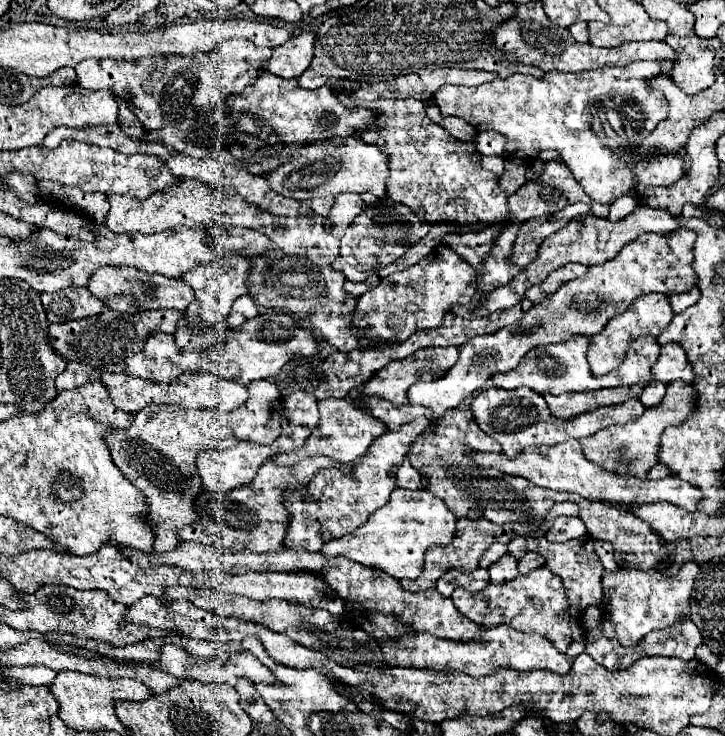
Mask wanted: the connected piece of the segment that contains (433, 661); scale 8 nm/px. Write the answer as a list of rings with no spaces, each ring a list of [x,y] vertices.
[[[507,625],[499,627],[483,627],[483,637],[479,641],[461,643],[461,641],[447,641],[439,639],[427,633],[411,635],[407,641],[381,641],[381,649],[385,655],[385,661],[391,667],[413,667],[413,669],[431,669],[431,671],[461,671],[471,677],[483,677],[491,675],[497,669],[515,669],[515,671],[533,671],[533,669],[547,669],[555,671],[559,675],[569,673],[573,659],[569,659],[565,653],[557,651],[551,641],[537,633],[521,633]]]

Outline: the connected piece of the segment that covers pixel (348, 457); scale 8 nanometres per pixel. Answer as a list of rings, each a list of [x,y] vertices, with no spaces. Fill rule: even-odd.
[[[329,397],[325,401],[319,401],[319,409],[321,409],[321,423],[317,425],[315,433],[307,439],[307,445],[303,445],[303,449],[297,449],[297,451],[291,451],[291,453],[281,453],[281,455],[275,455],[271,459],[275,459],[281,465],[293,465],[293,463],[299,463],[301,459],[307,459],[307,457],[325,455],[325,457],[333,457],[337,461],[349,463],[349,461],[355,461],[361,455],[365,455],[369,445],[379,435],[383,435],[387,431],[387,425],[383,421],[371,417],[369,413],[355,407],[347,399]]]

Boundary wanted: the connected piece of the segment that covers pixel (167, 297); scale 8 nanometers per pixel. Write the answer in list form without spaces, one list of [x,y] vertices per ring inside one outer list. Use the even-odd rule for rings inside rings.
[[[99,269],[95,277],[89,281],[89,291],[103,301],[107,293],[131,293],[133,297],[139,297],[141,311],[147,309],[179,309],[183,311],[193,301],[193,291],[185,281],[169,281],[167,277],[139,273],[139,269]]]

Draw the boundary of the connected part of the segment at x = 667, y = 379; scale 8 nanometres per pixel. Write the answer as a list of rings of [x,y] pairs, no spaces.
[[[669,343],[669,345],[661,347],[661,357],[653,365],[651,373],[661,383],[671,383],[677,379],[683,379],[683,381],[695,379],[693,367],[679,343]]]

